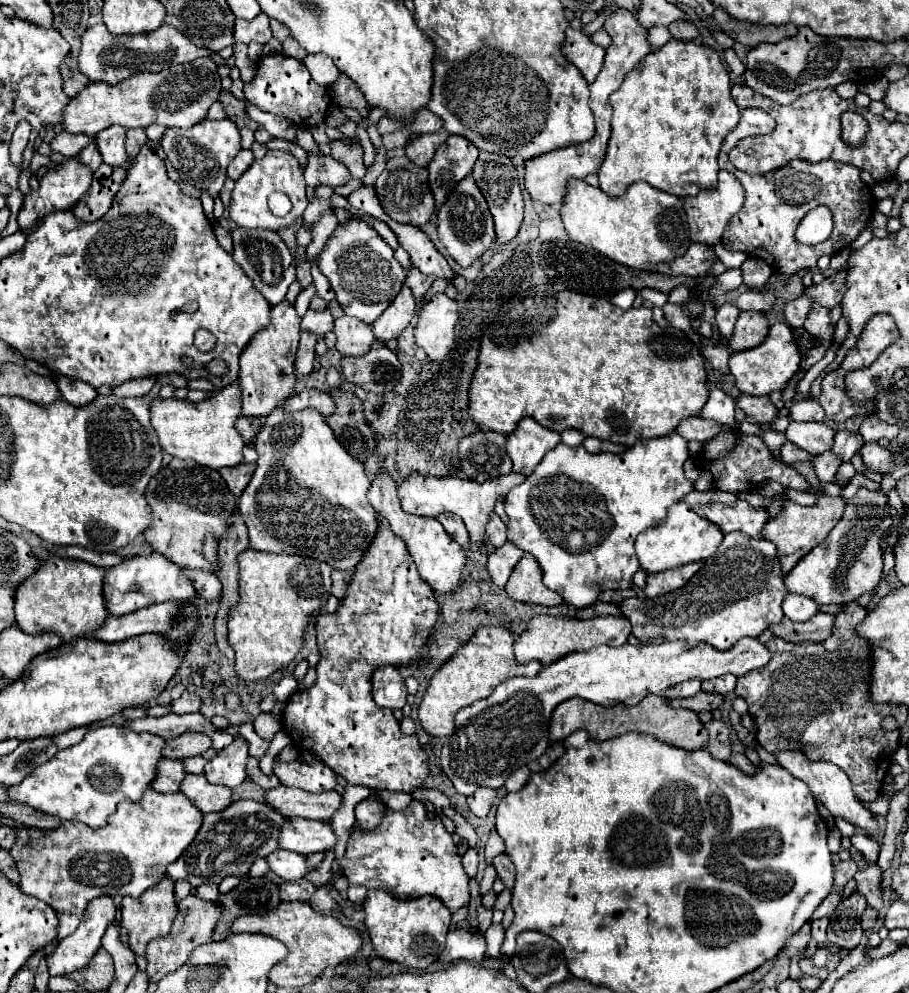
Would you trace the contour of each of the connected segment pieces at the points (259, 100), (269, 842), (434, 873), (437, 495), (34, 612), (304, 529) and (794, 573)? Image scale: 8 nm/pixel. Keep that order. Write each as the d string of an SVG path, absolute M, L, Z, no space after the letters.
M285 55L263 57L253 81L249 85L245 85L243 93L245 93L245 99L249 103L257 105L261 111L285 117L298 128L304 129L323 123L331 103L328 89L317 87L317 83L313 83L307 67L299 59L285 57Z
M241 799L225 811L205 813L203 827L193 841L193 847L189 847L189 851L185 851L177 863L169 865L167 875L173 881L189 881L193 887L203 883L219 885L227 875L247 875L251 863L279 849L279 833L287 821L289 819L275 811L269 803L255 799Z
M411 801L403 811L387 809L381 825L369 833L355 831L347 841L341 867L349 879L347 897L353 903L363 903L371 889L383 889L397 899L433 895L439 897L451 913L471 903L469 877L461 865L451 833L443 827L439 817L435 817L435 821L427 819L427 809L419 801Z
M509 473L501 475L497 479L489 479L485 483L477 483L473 479L459 479L459 477L423 477L423 475L411 475L407 481L399 485L399 499L401 507L405 513L411 515L423 515L423 517L437 517L441 513L455 513L459 515L467 531L471 535L471 541L475 545L487 545L487 535L485 527L489 523L489 515L493 513L493 507L499 497L507 497L507 493L515 487L521 485L527 477L521 473Z
M47 557L41 561L39 571L19 587L15 605L17 625L29 635L55 633L67 643L73 637L91 635L109 617L103 597L103 577L105 569L85 561Z
M277 407L263 423L257 439L255 439L255 449L259 453L257 459L257 469L249 481L249 485L245 487L243 495L239 497L239 511L243 515L243 521L247 523L249 529L249 545L255 551L269 551L269 553L277 553L277 555L305 555L305 557L313 557L317 561L329 563L333 569L355 569L355 565L361 561L361 555L367 547L367 543L371 543L375 531L377 531L377 519L375 519L375 511L367 499L367 489L369 489L369 477L363 471L363 463L353 459L343 447L341 443L335 439L335 433L331 431L331 427L325 421L325 415L321 415L317 409L303 409L303 411L287 411L285 407Z
M865 487L857 491L853 499L847 501L843 519L831 529L825 543L811 549L785 577L785 585L789 593L801 593L817 601L817 605L831 603L851 603L859 595L873 591L881 579L883 557L879 539L889 527L889 511L885 511L887 503L887 487L881 493L873 493Z

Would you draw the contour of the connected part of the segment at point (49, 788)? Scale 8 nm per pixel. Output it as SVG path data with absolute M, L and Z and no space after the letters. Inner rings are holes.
M97 727L87 731L81 743L59 751L47 763L35 767L19 785L9 787L9 795L63 821L105 827L109 815L123 799L141 801L157 777L163 749L165 739L157 735L125 731L121 727Z

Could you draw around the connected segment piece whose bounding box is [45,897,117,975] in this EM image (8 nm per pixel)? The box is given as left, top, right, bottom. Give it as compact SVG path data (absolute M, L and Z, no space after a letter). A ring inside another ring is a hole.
M97 897L97 899L93 899L87 905L85 915L83 915L81 925L77 927L77 931L71 933L69 937L61 939L57 943L57 947L49 955L45 955L47 967L49 967L49 975L67 975L71 971L79 971L79 969L87 967L91 963L93 955L97 953L97 949L101 947L101 937L103 937L107 925L115 919L115 911L117 911L117 907L115 907L111 897Z

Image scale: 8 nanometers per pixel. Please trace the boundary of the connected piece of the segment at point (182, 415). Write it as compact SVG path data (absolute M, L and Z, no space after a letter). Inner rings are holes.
M237 381L221 391L211 391L211 395L199 403L187 399L155 399L151 407L151 425L159 435L163 451L179 459L193 459L199 465L221 469L235 467L243 461L243 439L235 429L235 421L241 415L241 389Z

